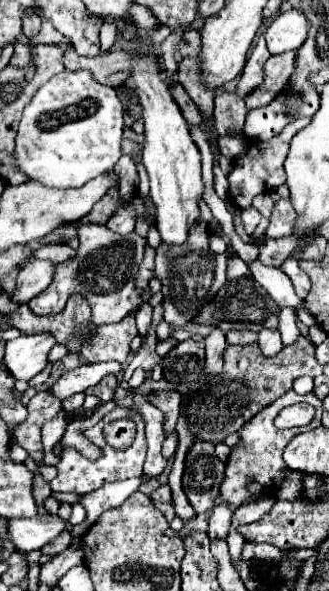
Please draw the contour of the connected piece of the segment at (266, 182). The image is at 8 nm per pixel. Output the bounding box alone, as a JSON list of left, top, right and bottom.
[228,117,310,209]

